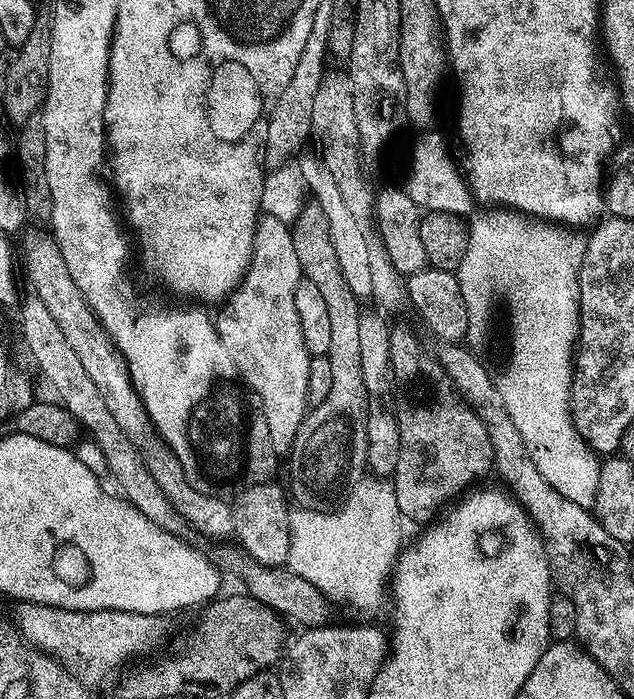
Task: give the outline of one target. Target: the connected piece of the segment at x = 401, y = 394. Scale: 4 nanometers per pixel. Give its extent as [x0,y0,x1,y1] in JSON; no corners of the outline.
[388,327,493,522]

